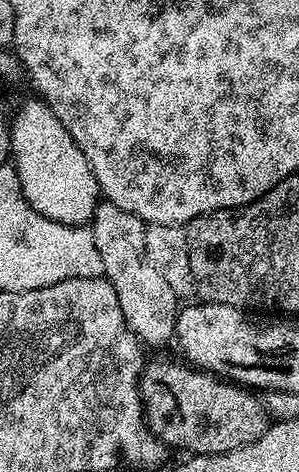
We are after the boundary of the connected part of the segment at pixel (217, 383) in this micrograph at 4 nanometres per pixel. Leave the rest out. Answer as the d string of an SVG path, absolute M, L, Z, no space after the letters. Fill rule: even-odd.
M147 360L142 370L140 388L142 408L146 410L146 423L166 446L173 450L187 449L187 454L190 455L227 453L248 443L256 443L256 439L260 439L260 435L270 429L272 418L266 411L263 398L257 392L229 380L219 379L215 374L199 371L189 364L181 364L177 365L174 361Z

